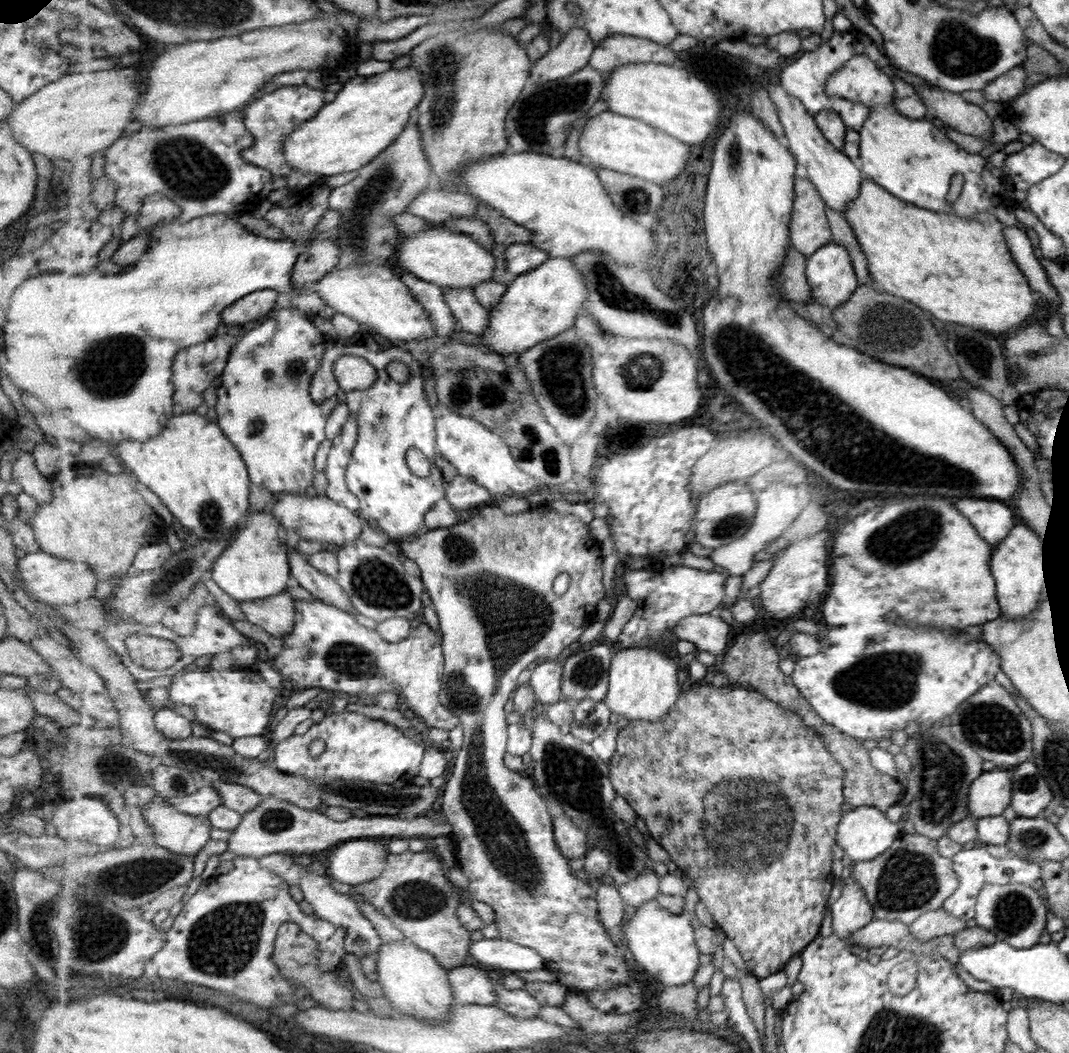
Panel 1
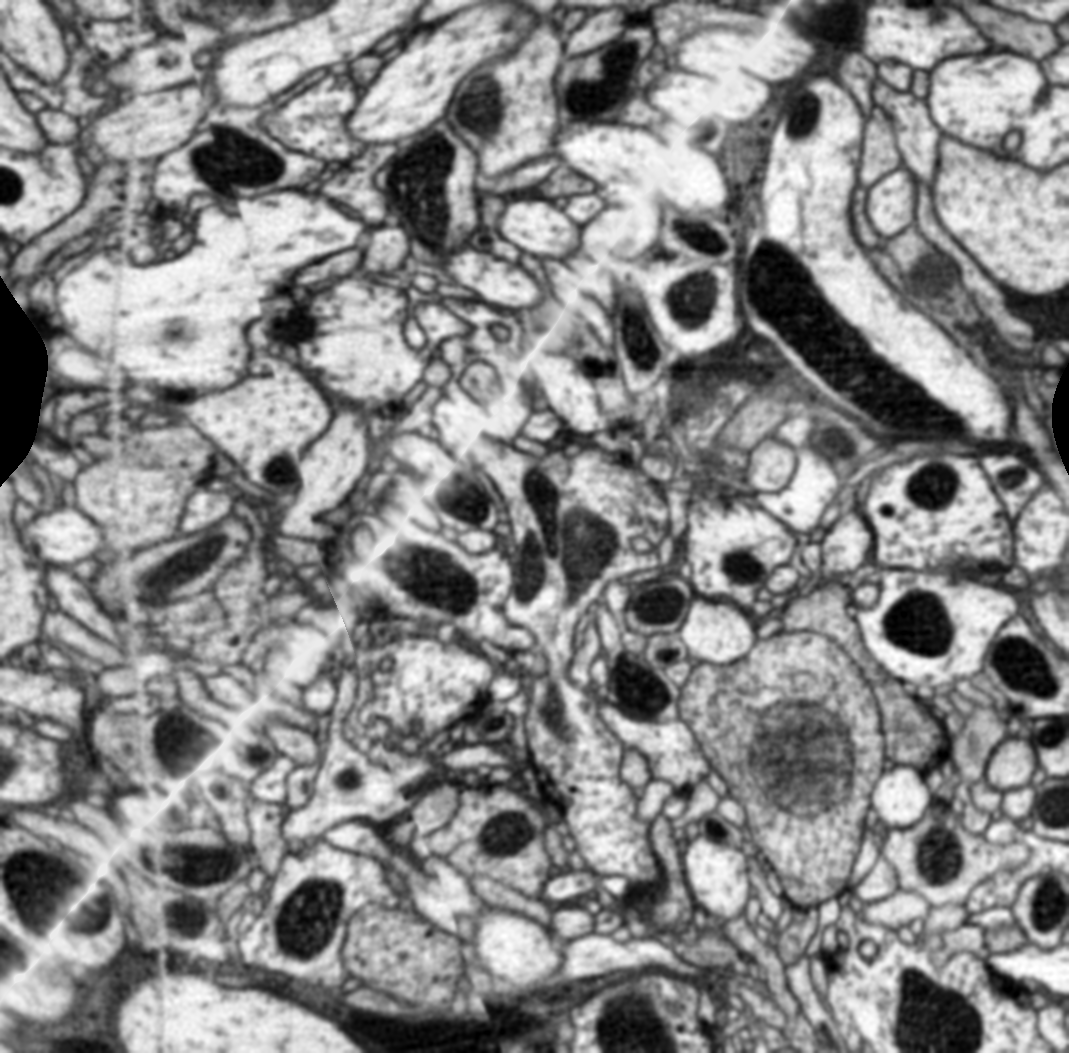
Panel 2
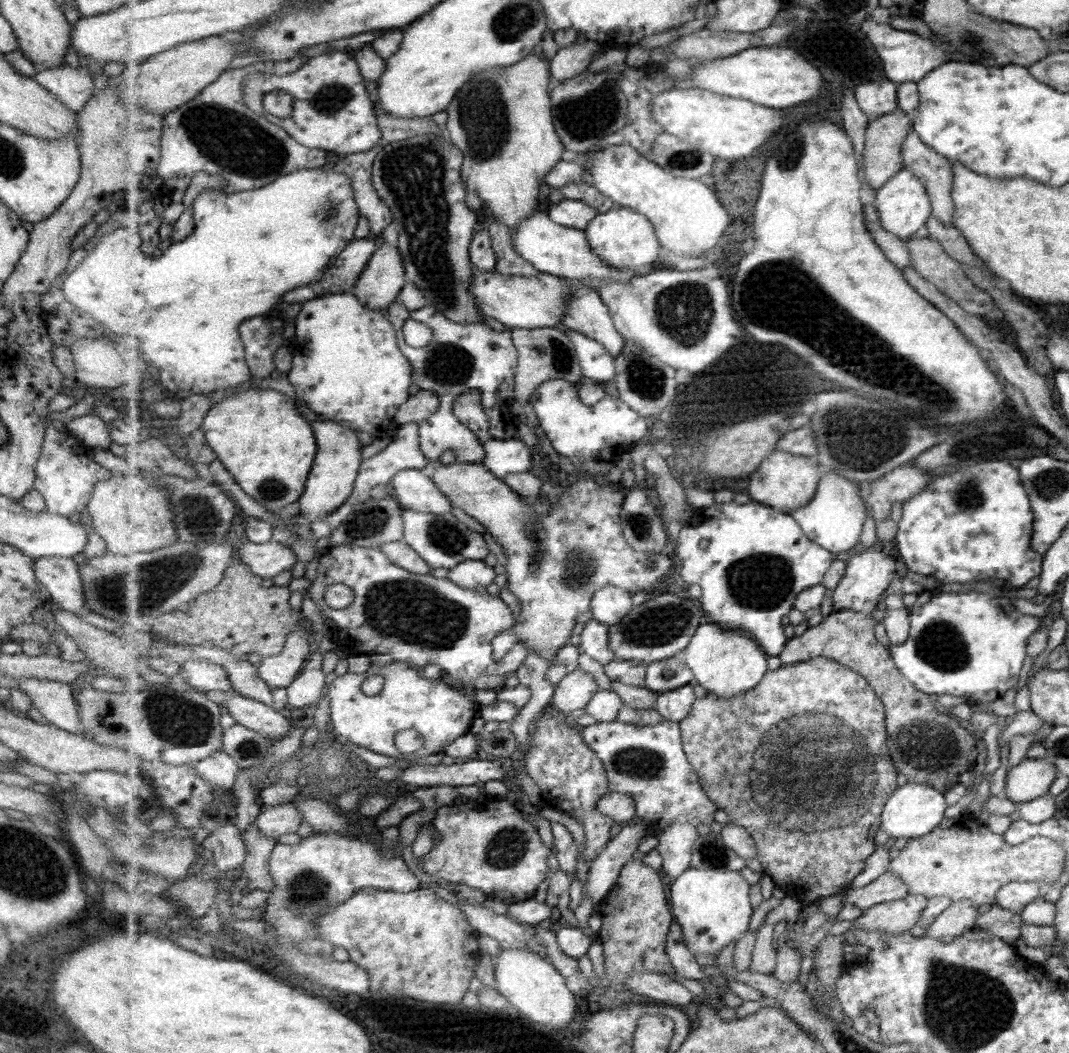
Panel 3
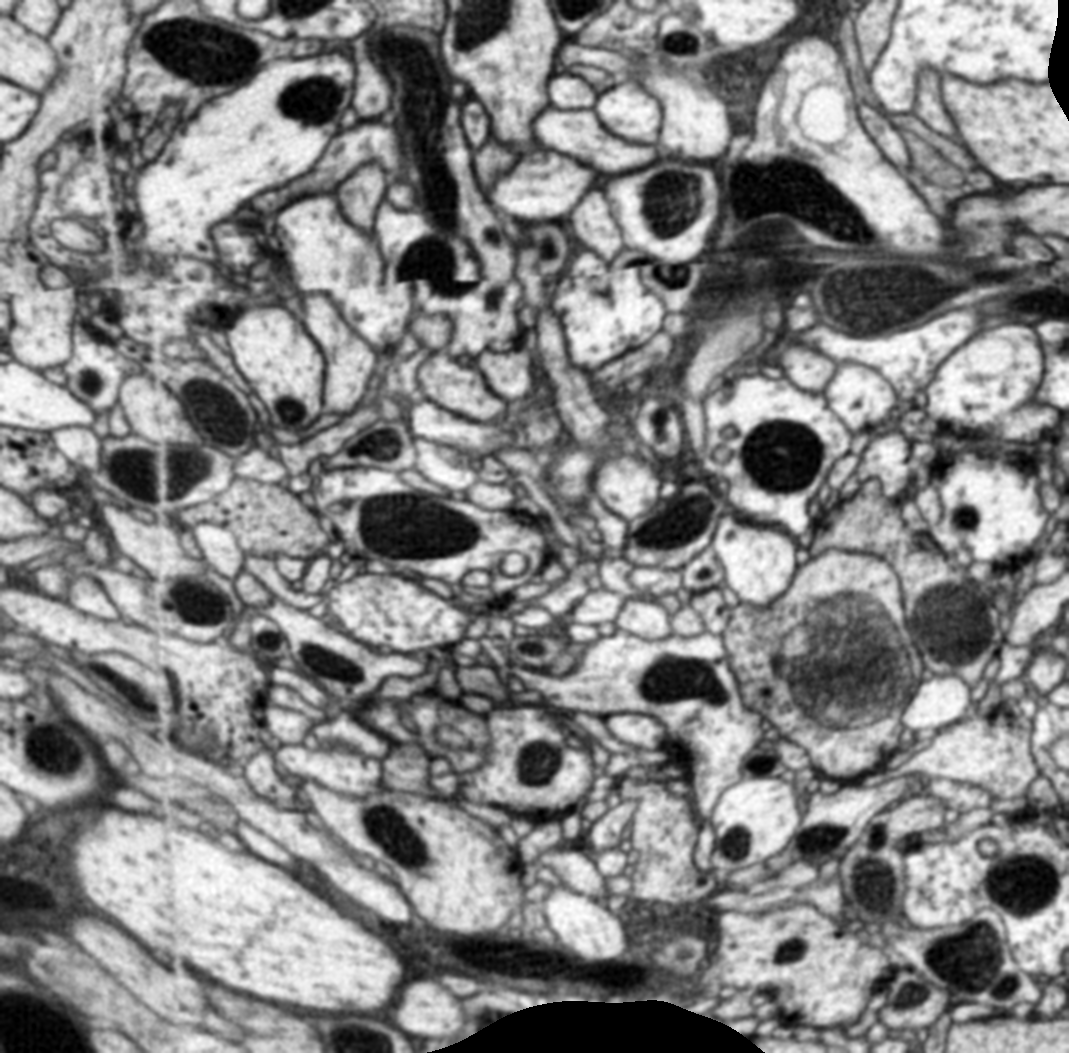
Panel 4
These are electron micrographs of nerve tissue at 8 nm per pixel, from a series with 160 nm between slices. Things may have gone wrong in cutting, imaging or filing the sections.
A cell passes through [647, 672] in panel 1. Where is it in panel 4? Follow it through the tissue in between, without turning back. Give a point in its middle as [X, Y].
[760, 565]

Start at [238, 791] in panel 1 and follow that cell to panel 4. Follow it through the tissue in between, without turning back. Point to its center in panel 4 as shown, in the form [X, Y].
[251, 592]

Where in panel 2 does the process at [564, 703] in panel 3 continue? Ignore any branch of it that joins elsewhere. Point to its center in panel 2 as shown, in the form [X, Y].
[581, 669]

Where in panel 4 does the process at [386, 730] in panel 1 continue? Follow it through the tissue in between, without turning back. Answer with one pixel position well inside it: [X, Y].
[377, 610]

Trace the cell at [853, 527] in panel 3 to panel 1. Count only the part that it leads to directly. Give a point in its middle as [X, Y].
[778, 513]

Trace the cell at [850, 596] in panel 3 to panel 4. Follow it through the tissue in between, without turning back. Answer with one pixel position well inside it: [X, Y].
[888, 456]

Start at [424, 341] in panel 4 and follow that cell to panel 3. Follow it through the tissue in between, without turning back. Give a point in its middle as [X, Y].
[424, 405]

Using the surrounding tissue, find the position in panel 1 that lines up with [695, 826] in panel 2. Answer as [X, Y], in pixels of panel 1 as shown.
[640, 911]

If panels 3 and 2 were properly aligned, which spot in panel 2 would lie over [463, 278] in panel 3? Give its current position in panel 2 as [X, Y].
[471, 267]

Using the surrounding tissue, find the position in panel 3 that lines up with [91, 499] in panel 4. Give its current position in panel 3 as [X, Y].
[56, 620]

